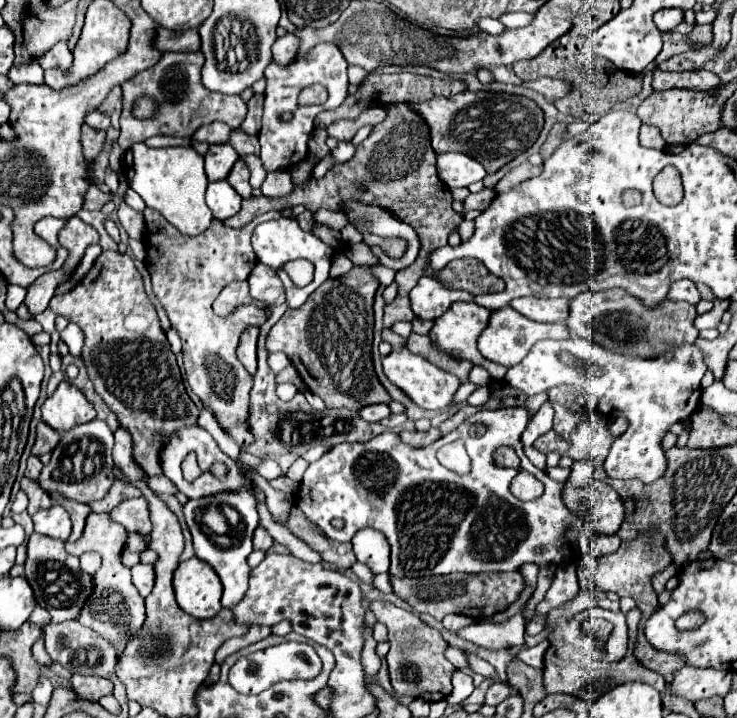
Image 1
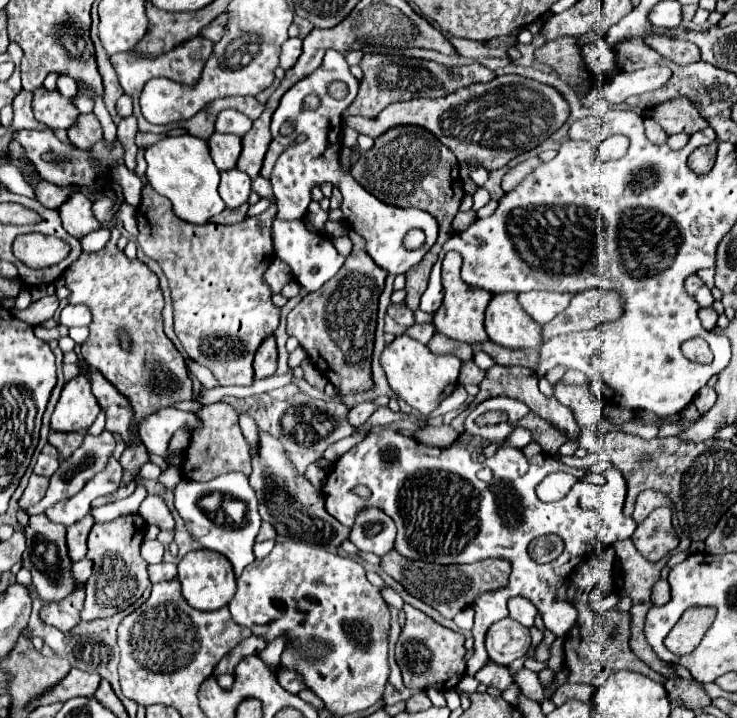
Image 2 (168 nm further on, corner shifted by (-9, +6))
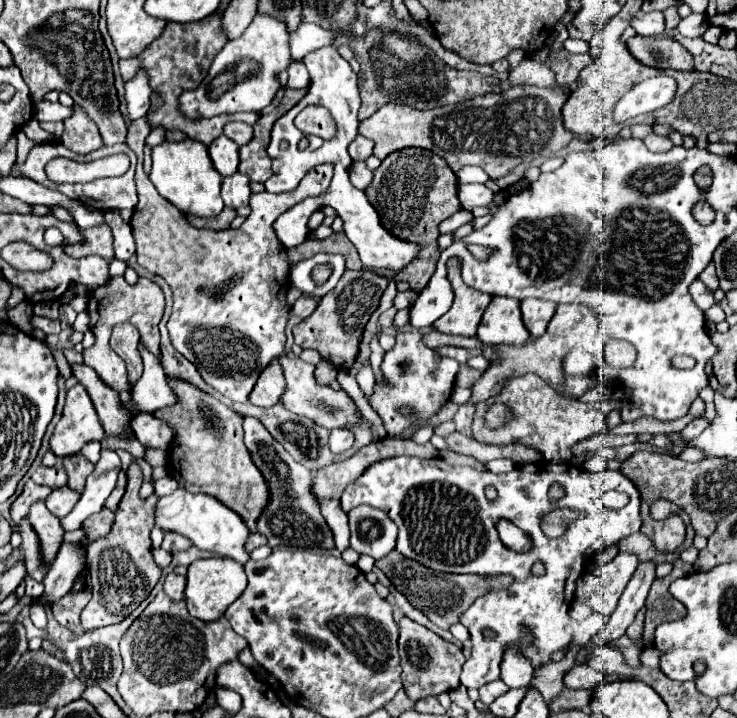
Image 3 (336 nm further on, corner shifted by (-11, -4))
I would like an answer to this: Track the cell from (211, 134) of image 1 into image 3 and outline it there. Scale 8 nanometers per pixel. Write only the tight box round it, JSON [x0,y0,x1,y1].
[224,122,252,146]

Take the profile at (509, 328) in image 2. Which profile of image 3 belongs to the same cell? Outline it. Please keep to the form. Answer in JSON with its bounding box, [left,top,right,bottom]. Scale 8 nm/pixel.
[476,296,530,344]

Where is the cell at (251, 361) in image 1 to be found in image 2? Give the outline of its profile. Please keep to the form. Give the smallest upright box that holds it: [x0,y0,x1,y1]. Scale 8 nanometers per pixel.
[254,334,278,378]

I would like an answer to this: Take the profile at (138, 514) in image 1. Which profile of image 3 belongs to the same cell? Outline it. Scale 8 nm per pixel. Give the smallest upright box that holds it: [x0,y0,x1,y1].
[162,532,192,554]

